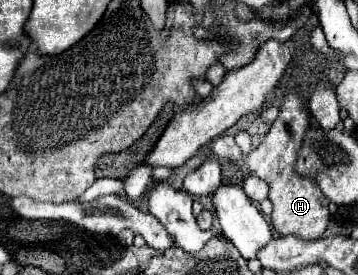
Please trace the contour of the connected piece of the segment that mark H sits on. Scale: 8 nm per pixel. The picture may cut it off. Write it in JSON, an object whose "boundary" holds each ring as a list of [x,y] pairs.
{"boundary":[[[287,94],[281,106],[279,118],[273,122],[269,134],[259,144],[257,150],[249,152],[245,164],[251,174],[265,180],[269,188],[269,200],[273,204],[271,226],[279,236],[297,236],[301,240],[317,240],[323,236],[329,224],[329,200],[321,194],[317,184],[311,178],[297,176],[293,172],[293,162],[301,148],[305,130],[309,128],[309,118],[305,112],[305,104],[299,94]]]}

